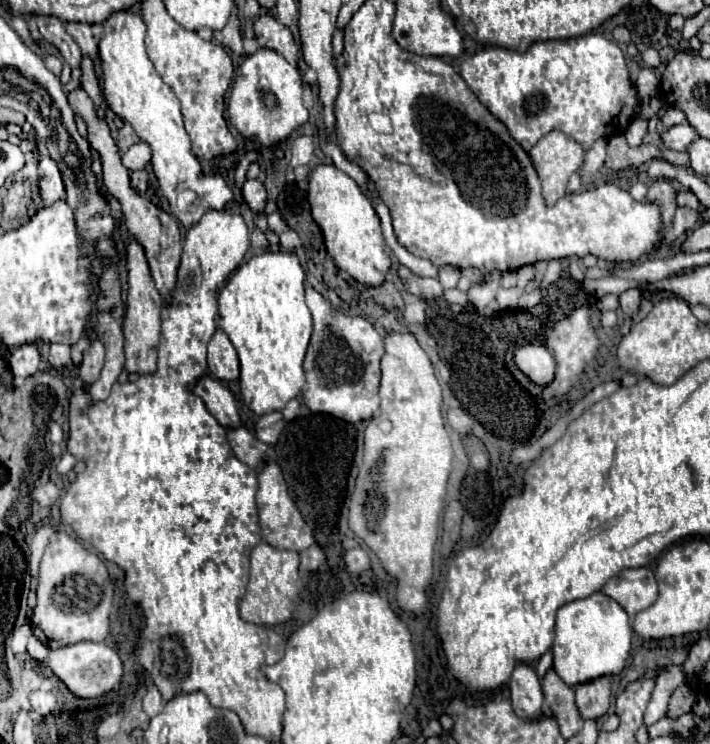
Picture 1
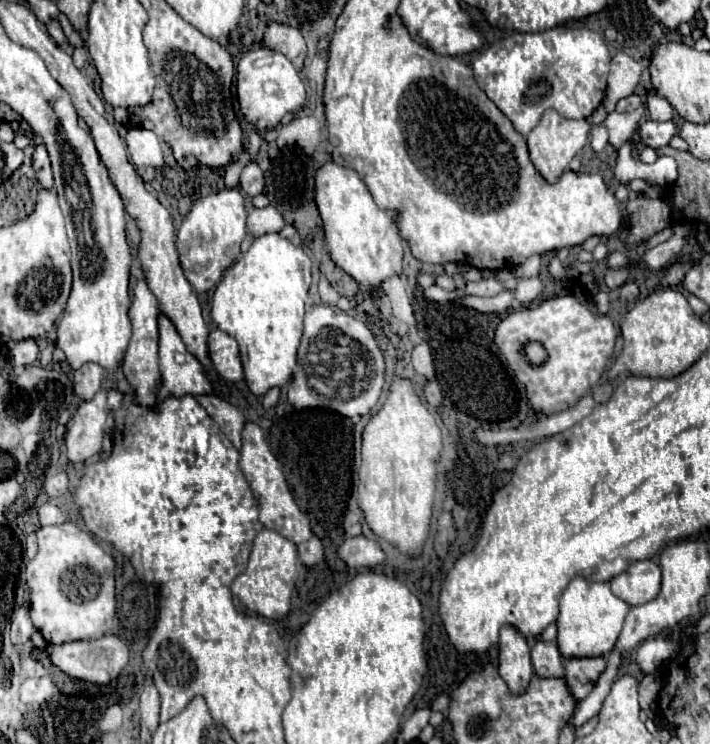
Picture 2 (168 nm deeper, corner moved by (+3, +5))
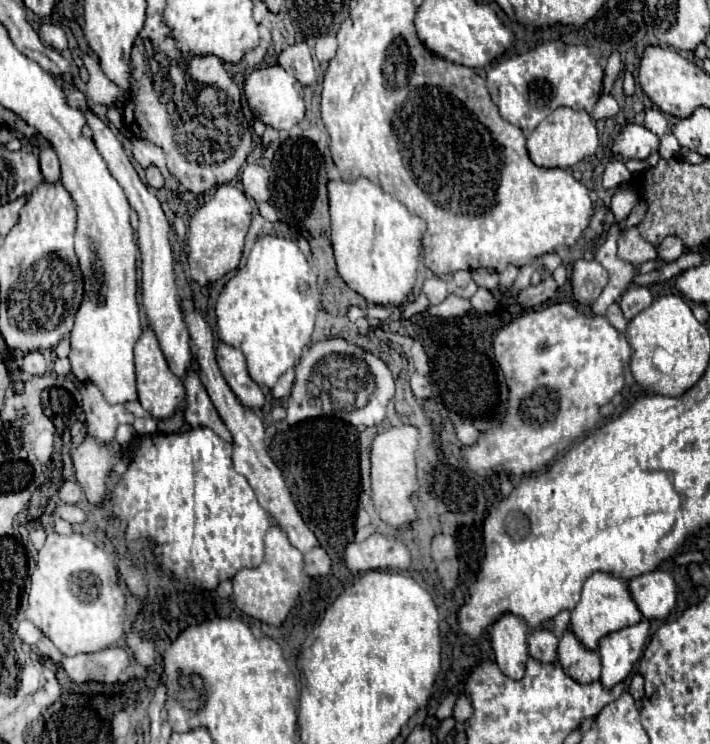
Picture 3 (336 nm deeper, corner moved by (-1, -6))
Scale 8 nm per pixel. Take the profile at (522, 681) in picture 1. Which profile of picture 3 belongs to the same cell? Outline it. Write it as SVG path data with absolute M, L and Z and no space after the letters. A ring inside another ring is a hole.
M502 614L492 626L490 626L490 644L496 656L496 662L500 670L520 680L524 676L524 666L528 660L528 624L524 618L516 614Z

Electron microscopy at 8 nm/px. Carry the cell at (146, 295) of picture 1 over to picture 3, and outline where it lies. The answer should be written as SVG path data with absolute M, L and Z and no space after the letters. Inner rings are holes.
M148 328L148 330L140 336L140 340L138 340L136 348L134 348L134 356L136 356L138 400L140 400L142 408L148 410L148 412L150 412L152 416L156 416L156 418L162 418L162 420L170 418L170 416L176 412L176 408L184 402L186 394L184 394L182 378L178 378L176 374L170 372L168 362L166 362L164 354L162 354L162 350L160 350L160 346L158 346L158 338L154 336L152 328Z

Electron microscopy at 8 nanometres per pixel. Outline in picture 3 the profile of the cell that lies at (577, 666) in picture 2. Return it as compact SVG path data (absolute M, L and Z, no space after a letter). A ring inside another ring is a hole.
M566 630L558 644L558 662L574 680L588 684L600 678L600 656L596 650L586 648L572 630Z

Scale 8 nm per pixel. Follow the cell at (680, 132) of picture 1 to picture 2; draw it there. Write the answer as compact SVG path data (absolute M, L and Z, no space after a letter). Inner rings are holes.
M642 121L640 125L640 135L642 135L642 143L652 147L652 149L660 149L664 145L670 143L670 139L678 133L678 127L674 121Z

